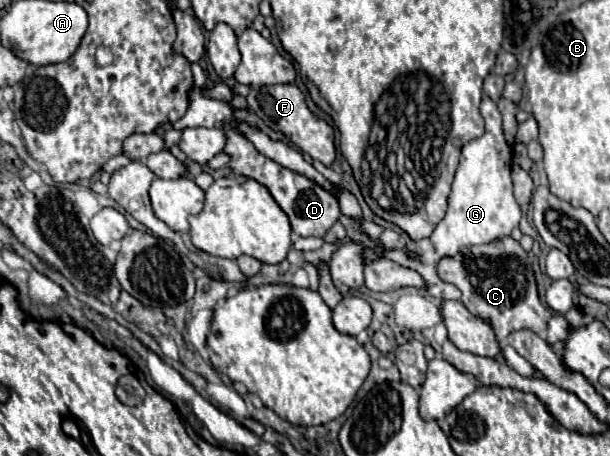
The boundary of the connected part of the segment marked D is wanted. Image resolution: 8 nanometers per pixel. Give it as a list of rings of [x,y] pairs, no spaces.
[[[225,127],[223,131],[227,135],[227,145],[225,145],[223,151],[227,155],[231,155],[229,167],[233,169],[233,173],[251,177],[251,179],[259,181],[261,185],[265,185],[269,189],[269,193],[273,195],[273,199],[279,203],[279,207],[287,213],[291,227],[297,235],[303,235],[303,237],[313,235],[313,237],[323,239],[325,233],[331,229],[331,225],[341,217],[337,197],[333,193],[329,193],[327,189],[323,189],[321,185],[317,185],[315,181],[303,177],[301,173],[295,173],[295,171],[267,159],[265,155],[261,155],[249,139],[245,139],[243,135],[239,135],[235,131],[235,127]]]

